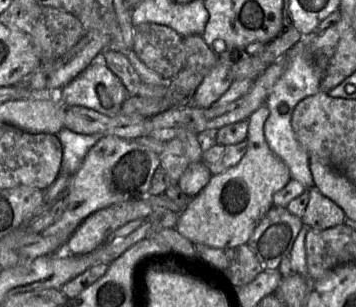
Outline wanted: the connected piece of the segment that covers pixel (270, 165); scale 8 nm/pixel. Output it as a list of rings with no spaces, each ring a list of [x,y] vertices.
[[[259,107],[247,119],[247,151],[236,165],[211,177],[209,183],[191,197],[179,213],[176,229],[192,243],[215,248],[231,248],[242,245],[251,237],[262,217],[273,206],[276,192],[291,179],[286,164],[269,148],[264,136],[264,124],[269,108]]]

